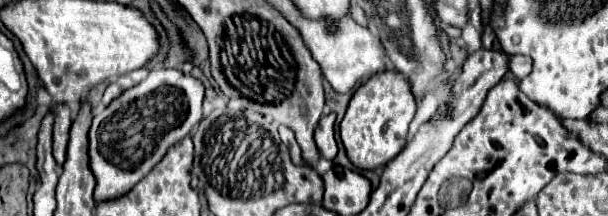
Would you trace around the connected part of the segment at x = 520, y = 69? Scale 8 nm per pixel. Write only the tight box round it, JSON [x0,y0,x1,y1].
[509,55,531,79]

